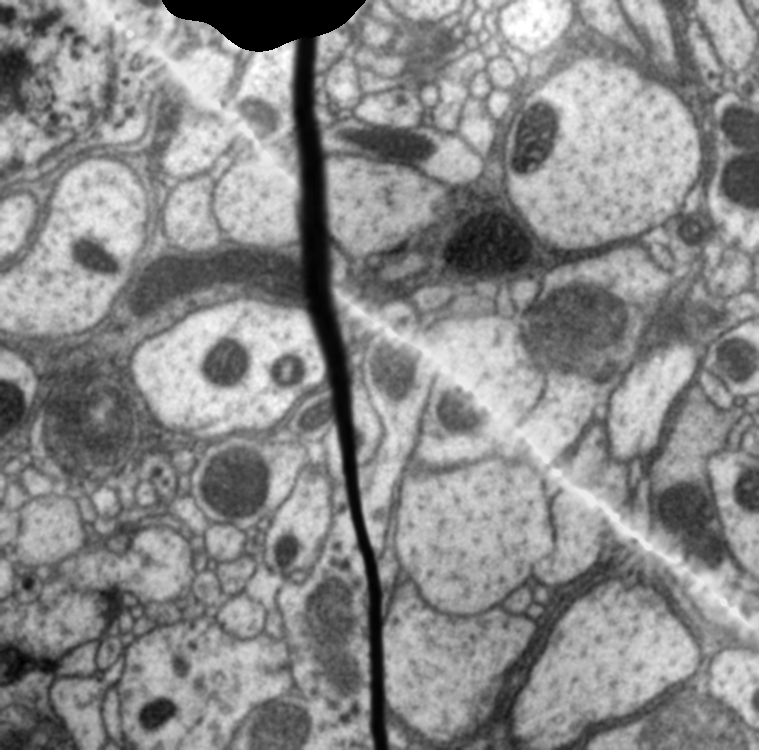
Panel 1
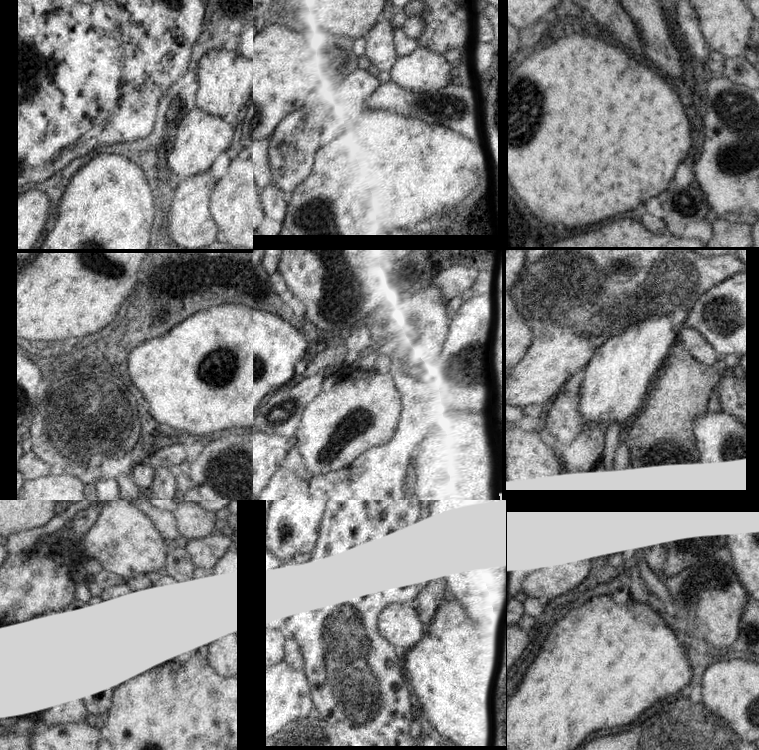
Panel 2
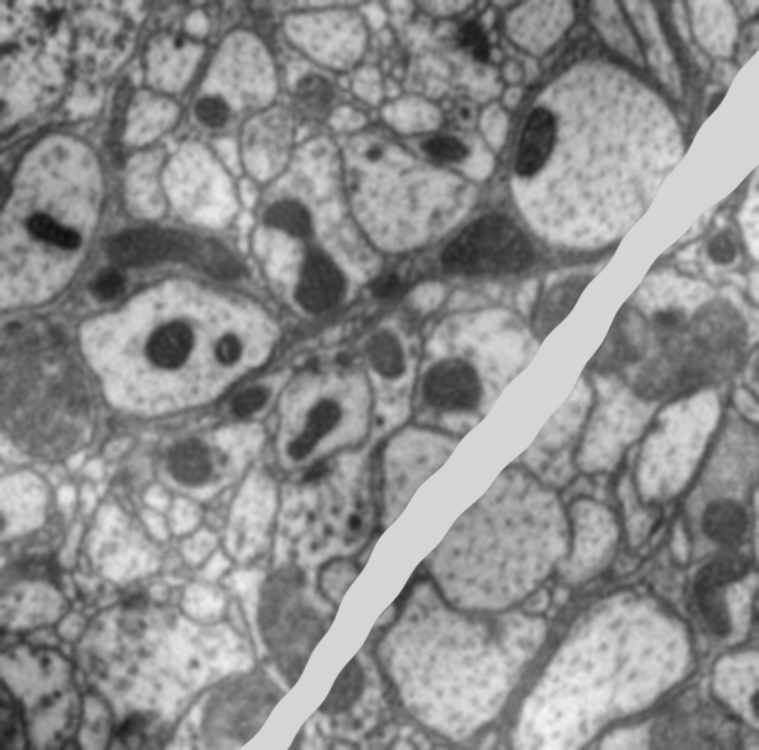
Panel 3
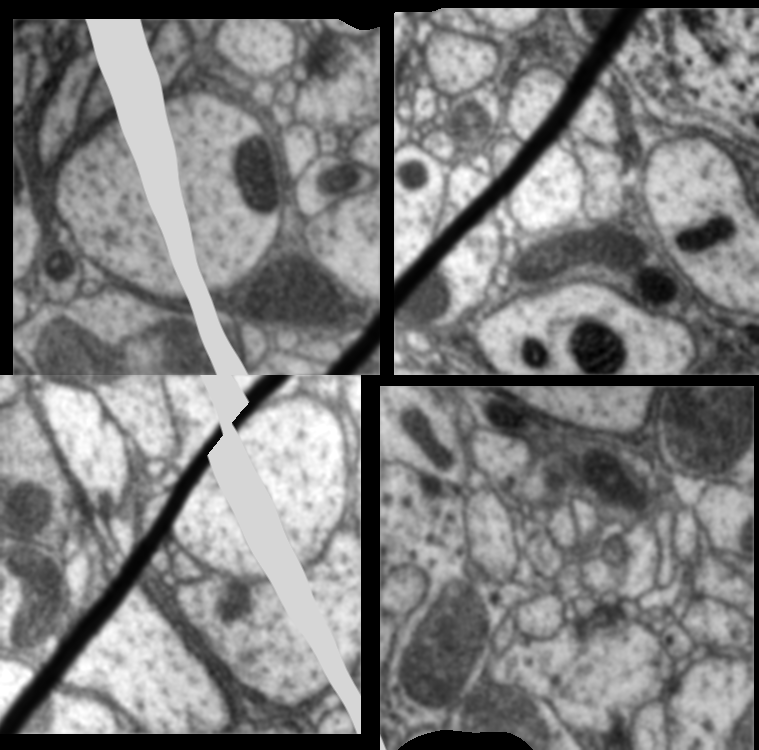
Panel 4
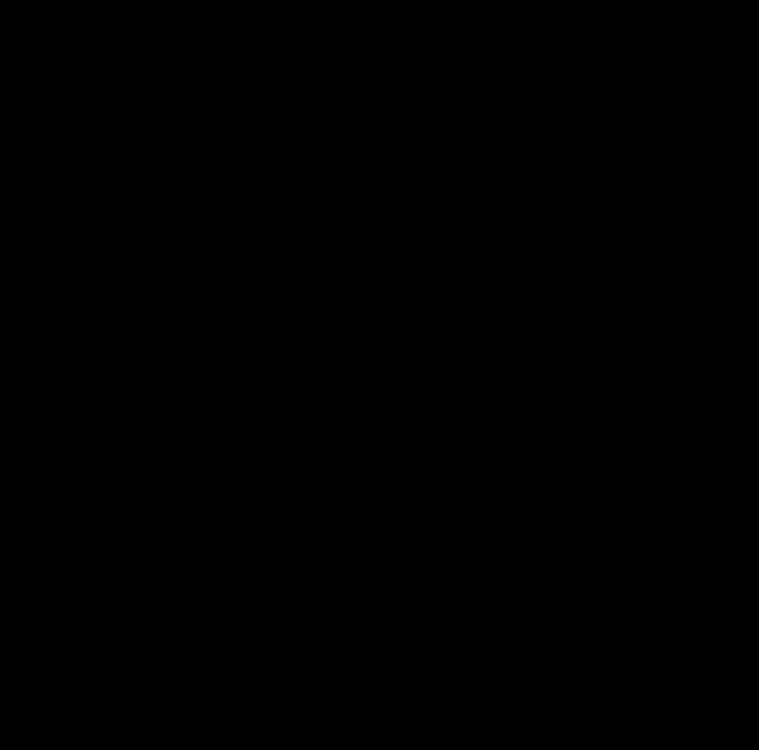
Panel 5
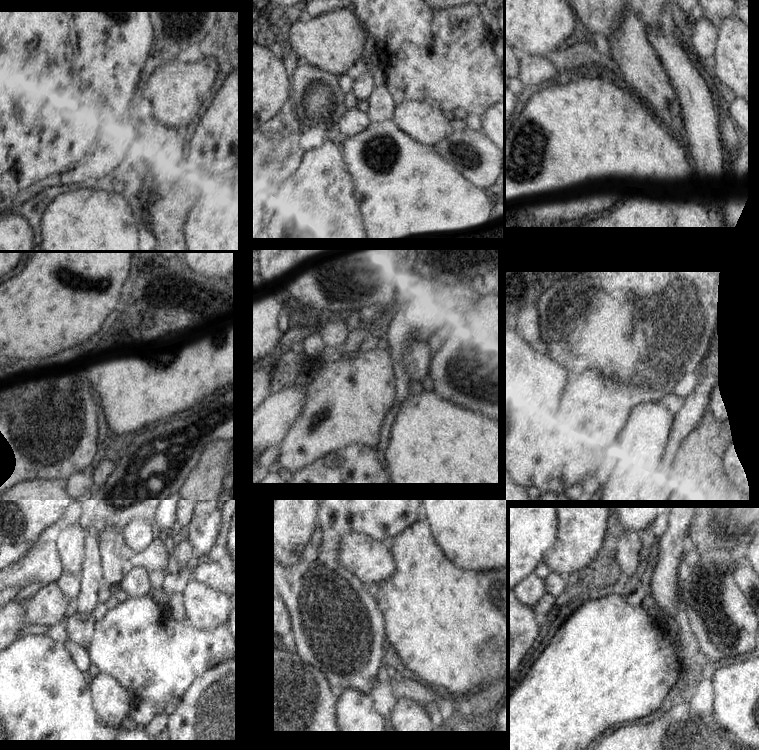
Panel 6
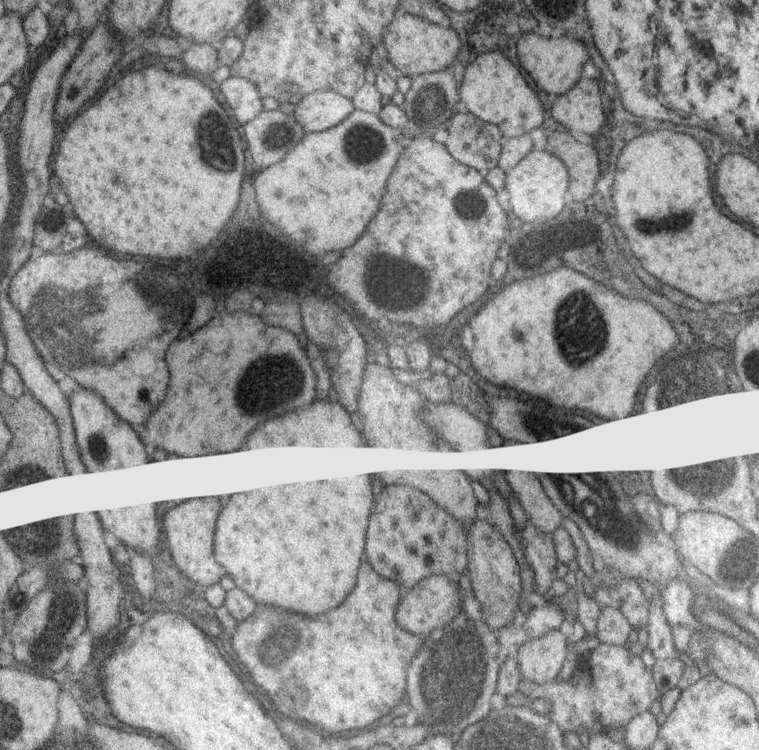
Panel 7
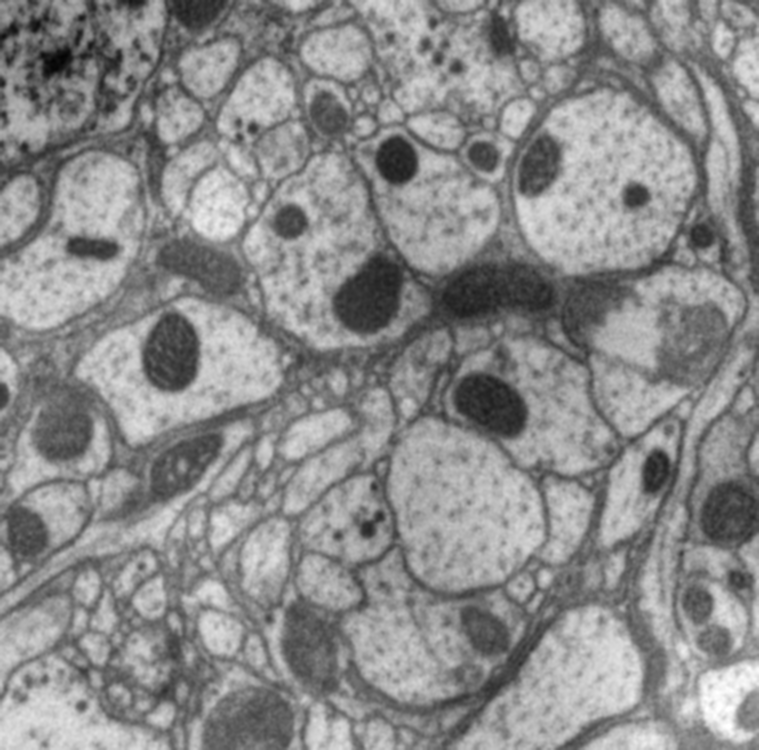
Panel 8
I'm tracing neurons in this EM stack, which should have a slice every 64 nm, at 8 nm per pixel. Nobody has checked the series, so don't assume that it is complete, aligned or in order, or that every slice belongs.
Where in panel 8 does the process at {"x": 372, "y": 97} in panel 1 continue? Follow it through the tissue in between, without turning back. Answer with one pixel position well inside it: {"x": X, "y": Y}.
{"x": 439, "y": 130}

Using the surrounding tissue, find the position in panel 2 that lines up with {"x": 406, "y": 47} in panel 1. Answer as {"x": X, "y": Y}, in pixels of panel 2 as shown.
{"x": 432, "y": 7}

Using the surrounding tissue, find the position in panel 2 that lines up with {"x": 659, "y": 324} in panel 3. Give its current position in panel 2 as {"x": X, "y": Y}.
{"x": 613, "y": 271}

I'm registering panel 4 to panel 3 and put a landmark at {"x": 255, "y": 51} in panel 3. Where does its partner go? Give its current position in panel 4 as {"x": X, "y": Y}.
{"x": 529, "y": 85}

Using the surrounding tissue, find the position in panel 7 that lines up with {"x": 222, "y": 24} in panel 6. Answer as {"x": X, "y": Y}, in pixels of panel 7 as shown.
{"x": 514, "y": 5}

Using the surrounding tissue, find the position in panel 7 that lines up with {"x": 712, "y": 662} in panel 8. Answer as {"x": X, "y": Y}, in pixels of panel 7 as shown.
{"x": 48, "y": 674}

